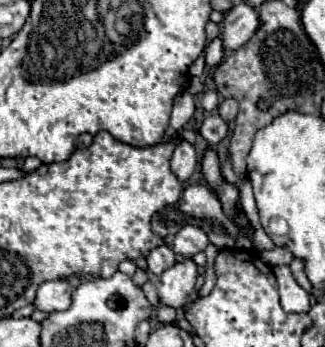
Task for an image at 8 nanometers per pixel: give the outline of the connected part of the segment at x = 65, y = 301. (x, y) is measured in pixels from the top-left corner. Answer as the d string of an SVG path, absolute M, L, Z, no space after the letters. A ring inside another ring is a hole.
M52 280L38 286L32 304L36 310L52 314L68 308L68 304L72 302L70 296L72 296L72 286L66 280Z

